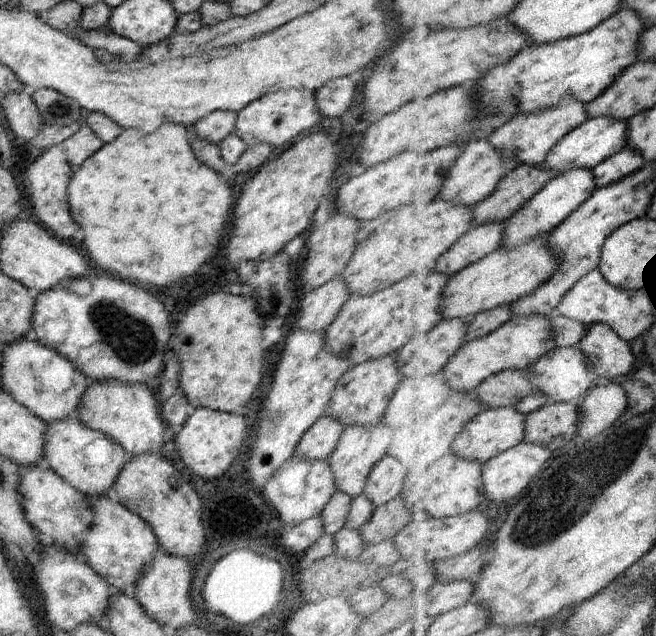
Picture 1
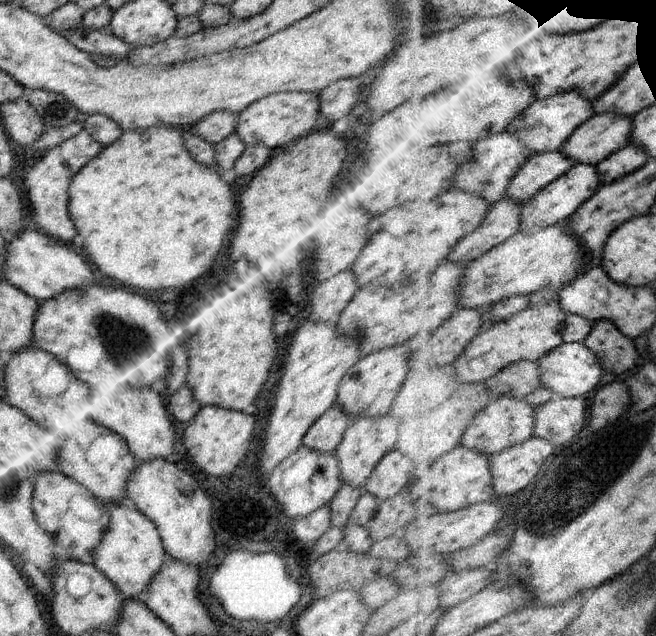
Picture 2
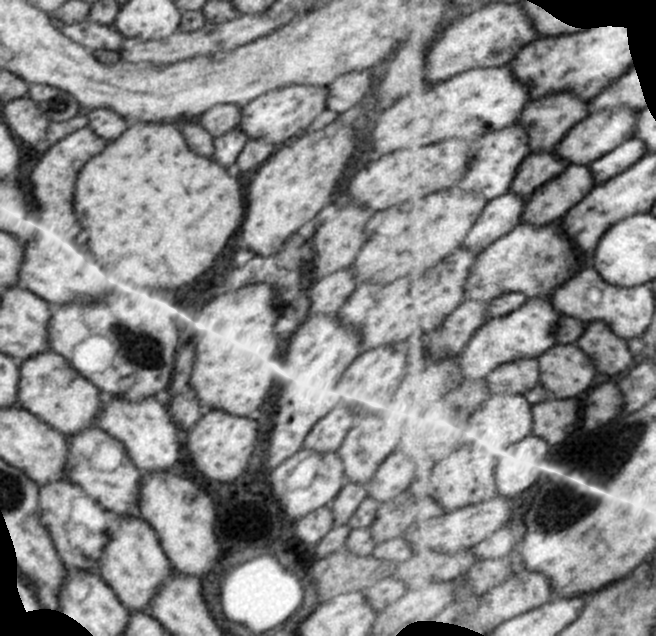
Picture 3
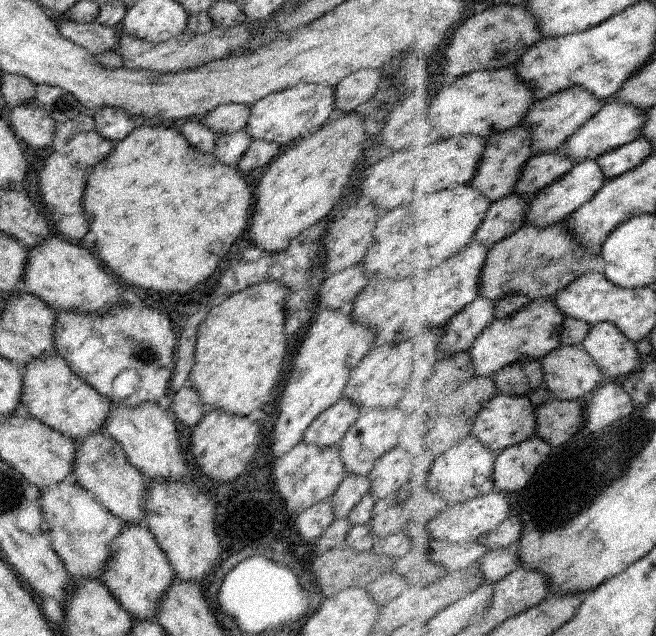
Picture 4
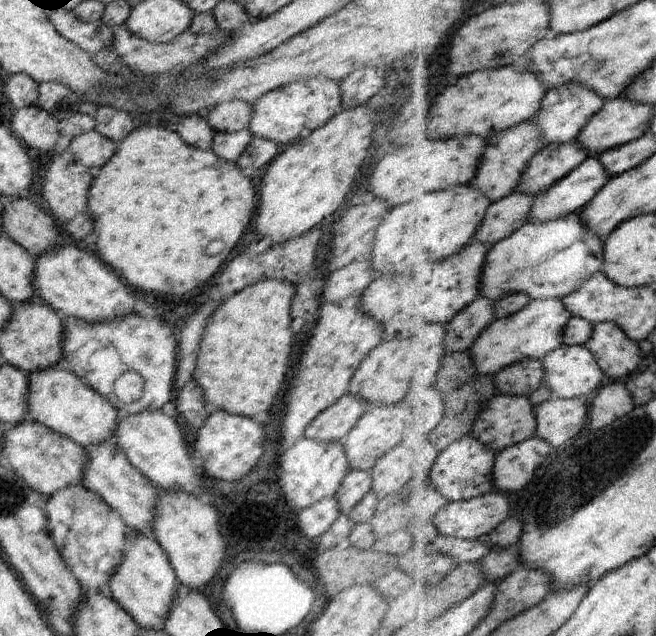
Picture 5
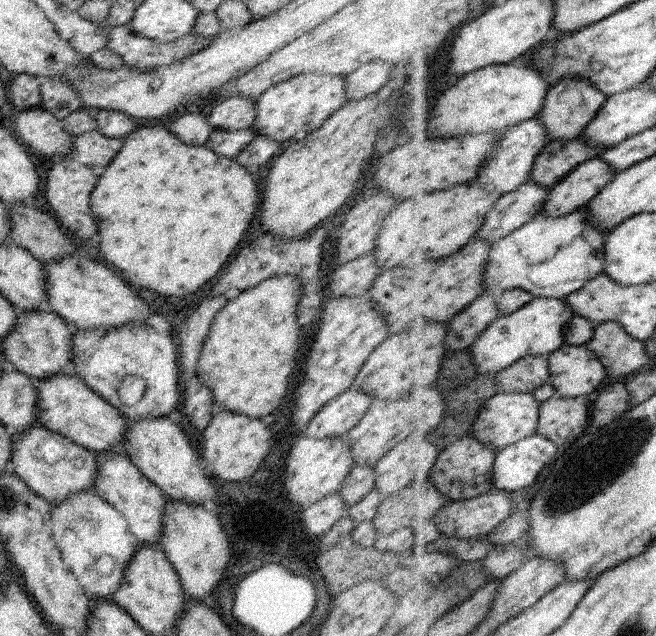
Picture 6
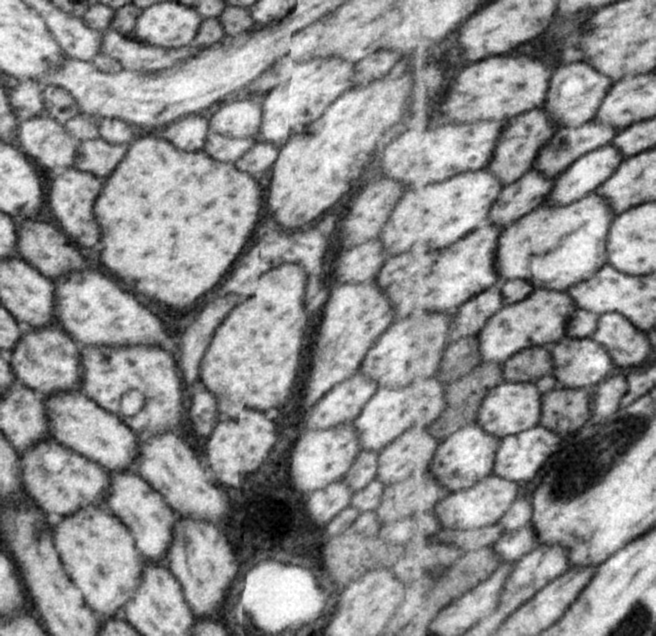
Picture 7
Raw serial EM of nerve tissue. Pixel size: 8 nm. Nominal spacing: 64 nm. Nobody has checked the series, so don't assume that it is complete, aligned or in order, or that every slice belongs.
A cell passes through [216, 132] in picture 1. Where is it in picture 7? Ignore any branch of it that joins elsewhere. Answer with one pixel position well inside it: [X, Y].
[239, 119]

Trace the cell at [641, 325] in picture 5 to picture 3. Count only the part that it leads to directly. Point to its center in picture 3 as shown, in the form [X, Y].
[631, 311]

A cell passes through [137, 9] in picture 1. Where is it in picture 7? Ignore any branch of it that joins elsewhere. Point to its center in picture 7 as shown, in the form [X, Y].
[173, 25]

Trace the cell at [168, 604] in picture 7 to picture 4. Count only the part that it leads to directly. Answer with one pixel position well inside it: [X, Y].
[138, 573]

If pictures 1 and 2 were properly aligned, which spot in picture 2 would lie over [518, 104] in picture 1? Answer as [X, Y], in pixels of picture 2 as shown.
[522, 101]

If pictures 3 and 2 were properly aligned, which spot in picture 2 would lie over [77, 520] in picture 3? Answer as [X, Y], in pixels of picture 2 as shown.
[78, 515]

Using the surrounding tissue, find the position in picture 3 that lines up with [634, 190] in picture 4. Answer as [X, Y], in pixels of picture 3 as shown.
[631, 188]

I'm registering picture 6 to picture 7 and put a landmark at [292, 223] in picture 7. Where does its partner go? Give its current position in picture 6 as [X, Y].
[292, 231]

